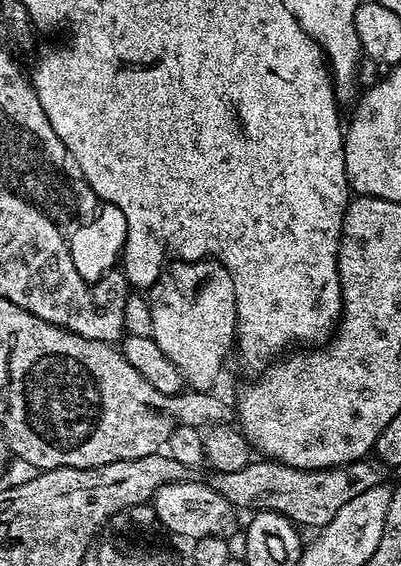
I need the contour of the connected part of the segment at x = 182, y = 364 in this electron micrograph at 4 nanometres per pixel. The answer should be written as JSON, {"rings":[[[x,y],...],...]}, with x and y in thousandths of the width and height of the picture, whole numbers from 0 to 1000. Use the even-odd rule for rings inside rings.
{"rings":[[[534,458],[501,461],[429,459],[397,484],[372,512],[372,594],[389,602],[414,633],[429,638],[459,675],[486,691],[526,691],[536,671],[556,659],[566,622],[579,622],[591,602],[586,558],[586,509],[566,473]]]}

